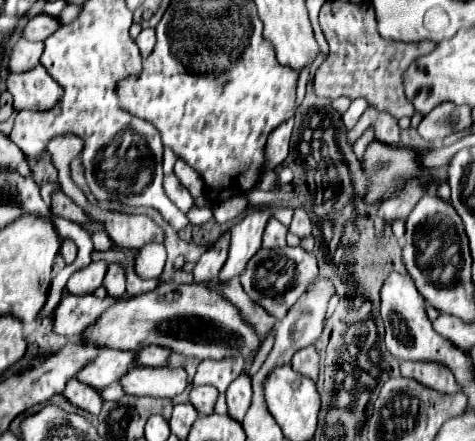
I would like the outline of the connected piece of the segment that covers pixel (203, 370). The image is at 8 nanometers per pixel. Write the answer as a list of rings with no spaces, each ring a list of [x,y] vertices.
[[[241,357],[237,359],[225,359],[225,361],[201,361],[197,367],[197,373],[193,377],[193,385],[215,385],[221,393],[221,401],[217,405],[217,411],[223,409],[223,393],[227,391],[229,383],[243,371]]]

